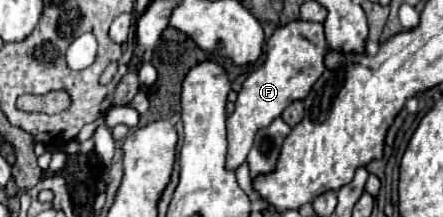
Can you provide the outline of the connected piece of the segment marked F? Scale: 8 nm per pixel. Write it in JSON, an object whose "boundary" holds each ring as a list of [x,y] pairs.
{"boundary":[[[293,20],[285,26],[277,26],[273,36],[267,42],[267,56],[265,62],[249,74],[243,82],[239,98],[235,102],[235,112],[227,118],[227,168],[235,170],[239,164],[245,162],[247,152],[253,144],[253,138],[259,128],[265,128],[273,122],[273,118],[281,116],[281,112],[295,100],[303,100],[313,84],[323,74],[323,60],[329,50],[325,40],[325,28],[317,22],[307,20]]]}

